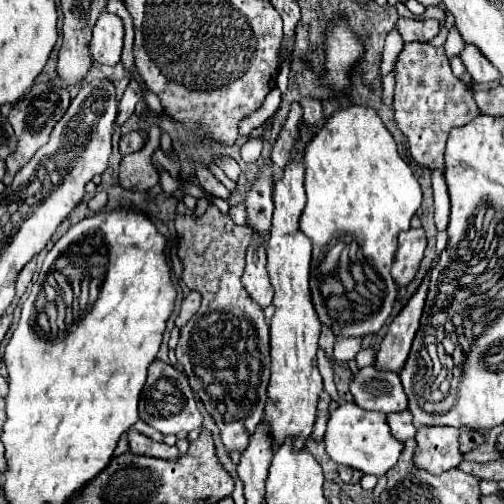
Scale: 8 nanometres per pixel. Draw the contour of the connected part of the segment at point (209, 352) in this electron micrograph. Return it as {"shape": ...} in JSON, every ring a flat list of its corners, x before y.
{"shape":[[218,206,206,216,178,216,178,256,184,264,182,280,202,294,202,306,180,330,176,358,184,364,188,382,208,414,220,428,228,454,244,452,266,404,270,378,270,336,264,312,244,290,240,278,246,266,246,250,252,244,252,228,238,226]]}

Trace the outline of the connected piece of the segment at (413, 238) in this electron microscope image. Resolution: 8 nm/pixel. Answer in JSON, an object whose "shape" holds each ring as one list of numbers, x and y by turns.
{"shape":[[422,228,406,230,398,236,398,250,392,262,392,276,396,286,406,286,412,282,418,264,424,256,426,248,426,236]]}

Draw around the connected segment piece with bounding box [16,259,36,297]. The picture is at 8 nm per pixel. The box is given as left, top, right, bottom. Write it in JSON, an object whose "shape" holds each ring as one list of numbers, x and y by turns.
{"shape":[[32,259,30,262,28,262,28,266,24,266,24,268,21,270,16,282,16,295,18,297,21,297,25,293,28,284,30,284,30,279,32,278,35,269,36,260]]}

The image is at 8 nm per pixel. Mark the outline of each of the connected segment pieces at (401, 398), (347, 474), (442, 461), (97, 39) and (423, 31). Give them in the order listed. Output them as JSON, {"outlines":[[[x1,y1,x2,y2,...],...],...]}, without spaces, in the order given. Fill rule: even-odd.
{"outlines":[[[366,366,354,372,350,392,354,396,354,404,364,410,390,414,408,408,400,376,390,370,378,370,376,366]],[[338,466,338,474,340,474,340,480,344,484,358,484,360,478,364,476,362,472,358,472,354,468,348,468,348,466]],[[420,428,416,434,416,454,412,458,416,468,422,468,434,476,456,468,462,462,458,450,458,428]],[[102,12,102,16,96,20,92,40,90,40,92,58,108,66,118,64,122,54,122,38,124,38,122,20,114,14]],[[400,18,396,28,400,30,404,42,430,42,438,32,438,20,418,20,418,18]]]}

